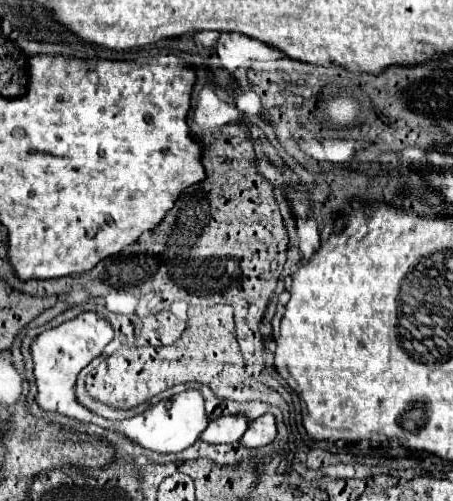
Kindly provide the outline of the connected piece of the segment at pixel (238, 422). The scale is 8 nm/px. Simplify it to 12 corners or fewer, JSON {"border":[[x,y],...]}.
{"border":[[243,413],[213,419],[207,443],[239,441],[249,427]]}

